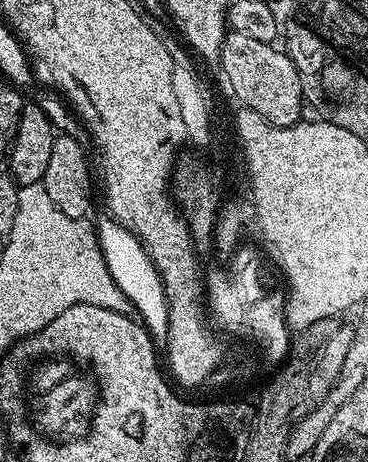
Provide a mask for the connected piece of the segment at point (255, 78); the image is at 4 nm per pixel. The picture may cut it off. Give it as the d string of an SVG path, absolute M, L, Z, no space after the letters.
M227 32L226 42L222 44L220 66L230 89L242 100L247 109L256 111L270 125L288 127L303 120L302 84L298 68L292 63L289 53L281 48L260 43L260 39L248 39L248 35Z

